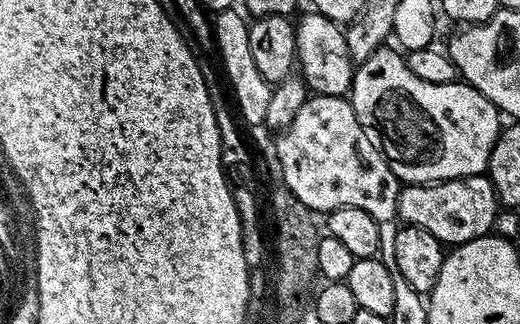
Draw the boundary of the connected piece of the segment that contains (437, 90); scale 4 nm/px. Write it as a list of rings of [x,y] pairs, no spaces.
[[[388,46],[381,47],[375,51],[369,58],[361,63],[351,73],[352,88],[356,93],[350,96],[351,106],[356,115],[356,120],[362,126],[362,130],[380,148],[382,155],[388,159],[392,165],[392,172],[396,175],[396,179],[408,184],[431,184],[442,180],[458,180],[465,176],[478,176],[487,169],[488,160],[492,156],[492,148],[496,145],[496,138],[502,131],[501,113],[498,111],[495,104],[491,104],[477,88],[473,88],[467,82],[453,82],[450,84],[435,84],[434,82],[422,82],[422,78],[418,78],[408,69],[405,57],[399,56],[396,52],[391,52]]]

